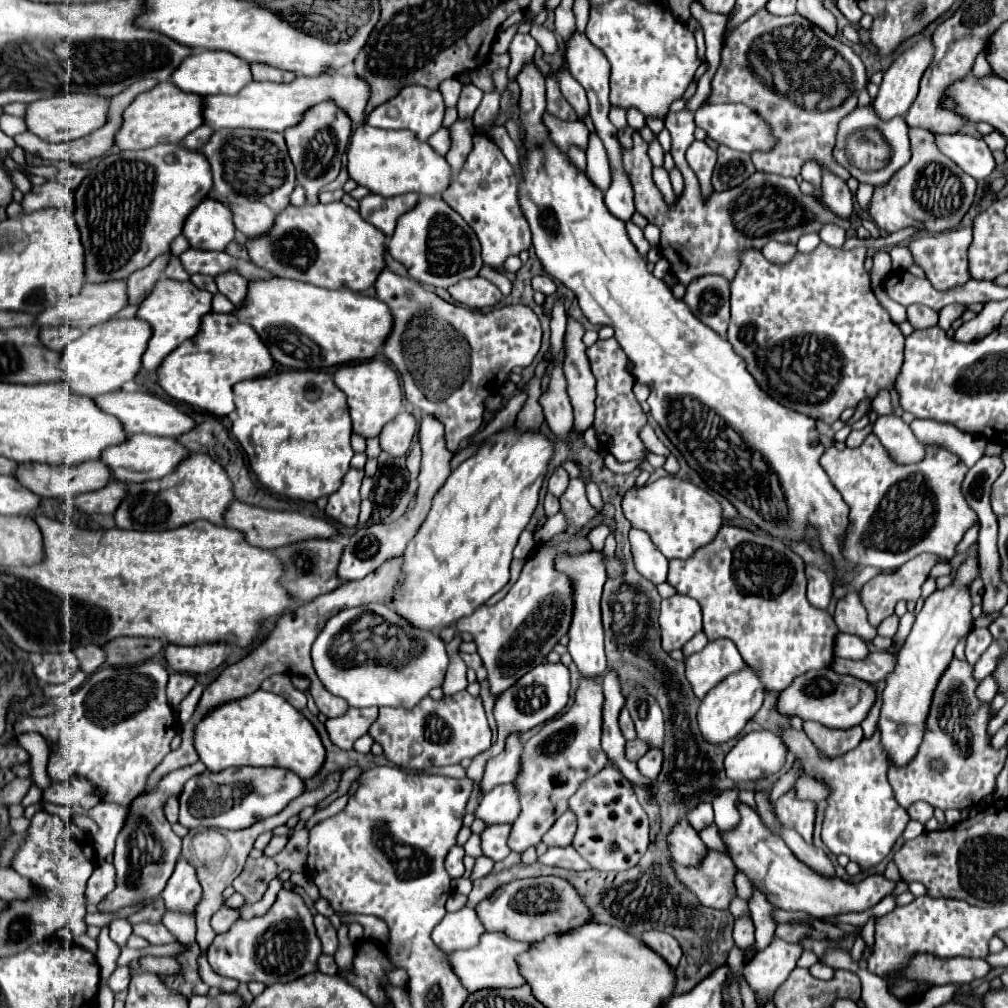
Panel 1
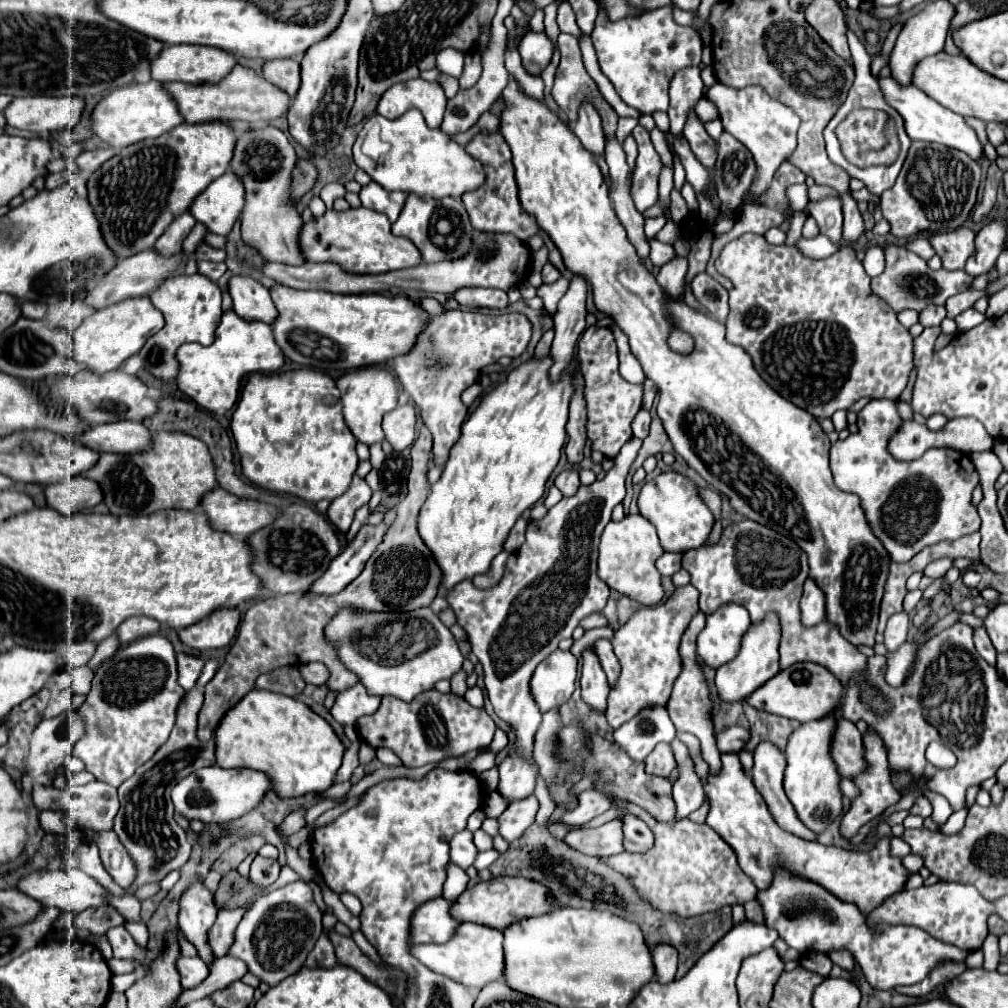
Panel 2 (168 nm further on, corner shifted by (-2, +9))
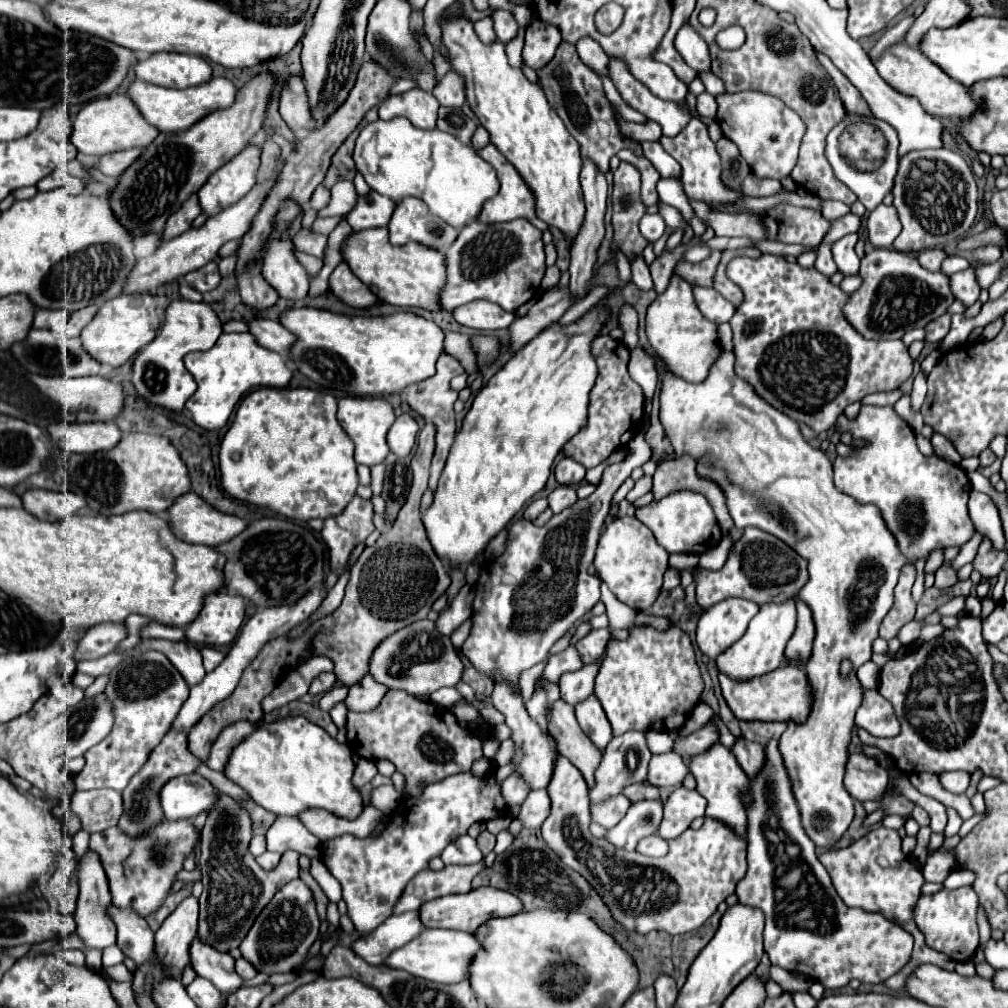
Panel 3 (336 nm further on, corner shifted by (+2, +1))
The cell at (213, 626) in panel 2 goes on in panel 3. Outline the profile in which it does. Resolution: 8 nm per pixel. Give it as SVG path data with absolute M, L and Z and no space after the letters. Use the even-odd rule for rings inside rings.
M226 591L206 597L196 621L184 633L186 641L198 647L226 647L234 641L244 619L244 599Z

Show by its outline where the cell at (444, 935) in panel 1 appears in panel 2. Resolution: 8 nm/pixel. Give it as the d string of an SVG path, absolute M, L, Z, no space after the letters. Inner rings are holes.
M434 897L414 911L414 921L410 923L410 943L444 943L448 941L456 927L460 925L450 915L450 901L444 897Z

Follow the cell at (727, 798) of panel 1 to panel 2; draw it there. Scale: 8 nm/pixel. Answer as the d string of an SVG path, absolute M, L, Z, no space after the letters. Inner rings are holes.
M702 611L696 613L696 617L690 621L684 637L682 637L682 643L680 643L680 657L682 657L682 663L684 663L684 669L680 673L680 677L676 679L674 683L674 691L672 691L672 697L666 705L668 713L670 713L670 719L672 723L676 725L678 731L686 731L686 733L692 733L700 739L700 745L702 745L702 757L704 761L710 765L712 771L718 771L720 769L720 753L714 745L714 721L712 721L712 711L714 711L714 703L710 699L710 691L708 691L708 683L704 679L704 673L702 673L702 667L698 665L698 657L696 657L696 637L698 633L704 629L704 623L706 623L706 615Z

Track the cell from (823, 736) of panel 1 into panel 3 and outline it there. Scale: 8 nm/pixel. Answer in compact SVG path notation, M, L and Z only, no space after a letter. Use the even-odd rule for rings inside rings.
M860 753L848 755L844 787L854 799L858 801L878 799L884 793L886 785L888 785L886 769L882 769L874 759Z

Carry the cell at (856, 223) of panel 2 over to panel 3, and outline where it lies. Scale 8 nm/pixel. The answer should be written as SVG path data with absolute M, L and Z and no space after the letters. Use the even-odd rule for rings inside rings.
M850 233L850 235L844 235L840 241L834 243L832 255L834 255L834 261L836 261L838 269L840 269L844 275L858 273L860 259L858 259L858 255L854 253L856 241L858 241L858 235L856 235L856 233Z

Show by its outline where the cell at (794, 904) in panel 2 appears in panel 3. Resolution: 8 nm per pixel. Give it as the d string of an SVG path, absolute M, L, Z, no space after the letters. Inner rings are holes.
M776 741L768 743L766 755L768 755L768 761L766 761L766 767L762 769L762 775L758 775L758 777L754 777L750 781L750 799L746 799L746 805L748 805L748 871L746 871L746 877L738 883L738 889L736 889L736 895L738 895L742 905L760 909L764 913L764 917L766 917L766 925L764 925L764 951L768 953L772 965L784 967L784 969L794 971L794 973L802 973L802 975L806 975L806 977L810 977L814 981L820 981L824 987L830 987L830 989L840 989L840 987L848 985L850 979L858 979L858 981L868 983L868 985L884 983L888 977L896 975L910 961L912 947L914 947L914 937L908 931L904 931L900 925L884 919L880 913L868 913L864 909L852 909L852 907L844 905L844 901L840 901L838 893L832 887L828 871L820 865L820 861L816 857L816 845L808 839L808 835L802 829L802 823L800 823L800 817L798 817L798 805L794 801L794 797L790 797L790 783L786 781L786 769L782 769L782 759L778 757Z

